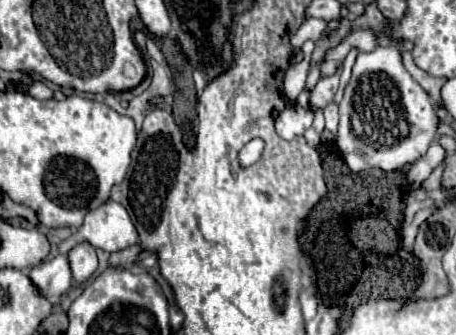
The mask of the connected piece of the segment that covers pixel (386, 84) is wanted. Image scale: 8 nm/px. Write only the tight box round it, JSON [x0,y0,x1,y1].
[336,48,438,170]

